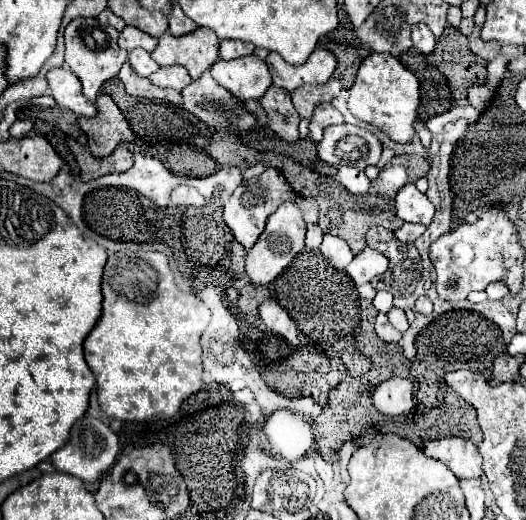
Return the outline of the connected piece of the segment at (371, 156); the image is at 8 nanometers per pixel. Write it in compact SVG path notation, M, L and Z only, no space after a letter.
M330 125L318 143L318 157L330 165L354 165L366 169L380 161L382 143L364 127Z

